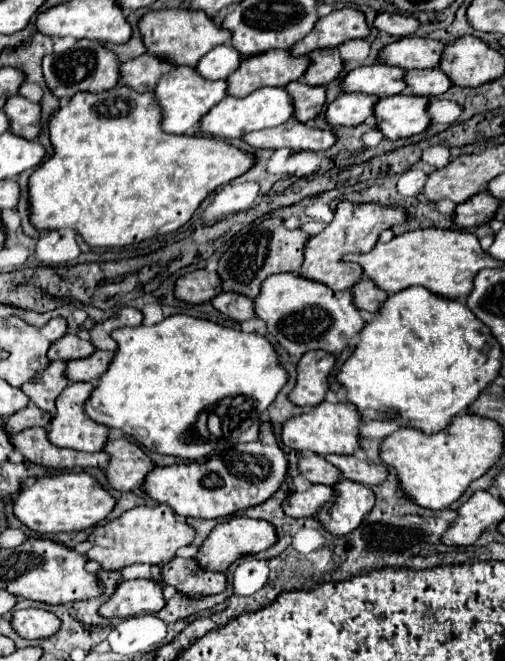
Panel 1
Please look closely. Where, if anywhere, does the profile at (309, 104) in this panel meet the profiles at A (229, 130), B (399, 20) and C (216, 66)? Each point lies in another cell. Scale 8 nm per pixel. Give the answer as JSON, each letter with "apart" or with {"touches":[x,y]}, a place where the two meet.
{"A":{"touches":[291,99]},"B":"apart","C":"apart"}

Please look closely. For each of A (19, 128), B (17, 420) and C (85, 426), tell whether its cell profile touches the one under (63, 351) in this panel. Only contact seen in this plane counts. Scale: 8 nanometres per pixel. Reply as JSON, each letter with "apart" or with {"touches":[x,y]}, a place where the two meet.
{"A":"apart","B":"apart","C":"apart"}

